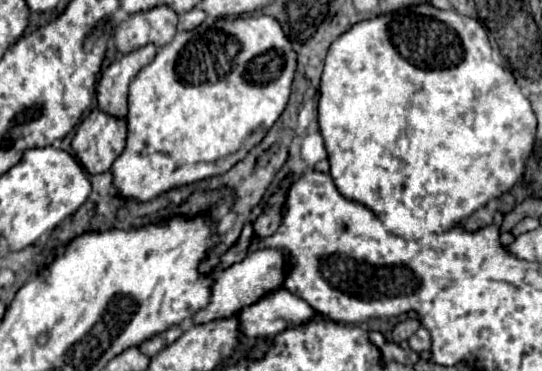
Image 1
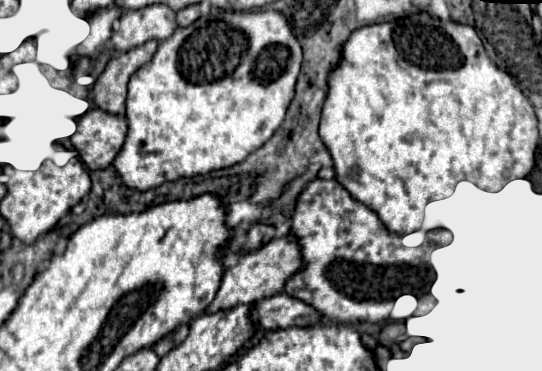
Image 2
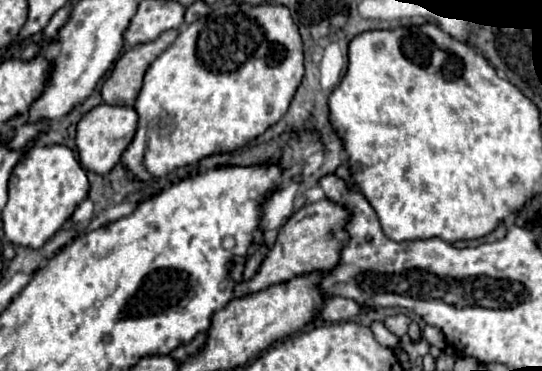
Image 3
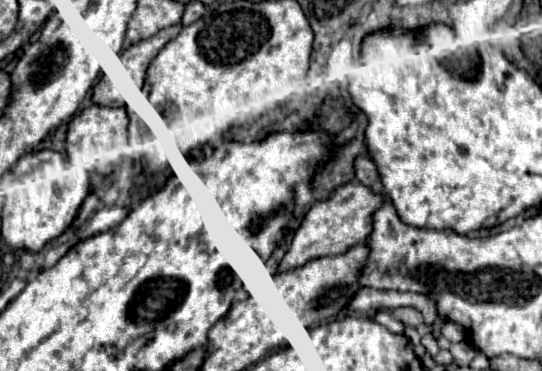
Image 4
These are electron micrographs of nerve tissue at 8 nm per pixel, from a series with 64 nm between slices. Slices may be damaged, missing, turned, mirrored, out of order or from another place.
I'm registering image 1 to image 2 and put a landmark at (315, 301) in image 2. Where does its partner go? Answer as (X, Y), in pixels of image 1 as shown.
(323, 302)

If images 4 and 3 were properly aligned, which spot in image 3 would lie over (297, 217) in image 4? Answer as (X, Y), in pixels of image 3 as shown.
(280, 227)

